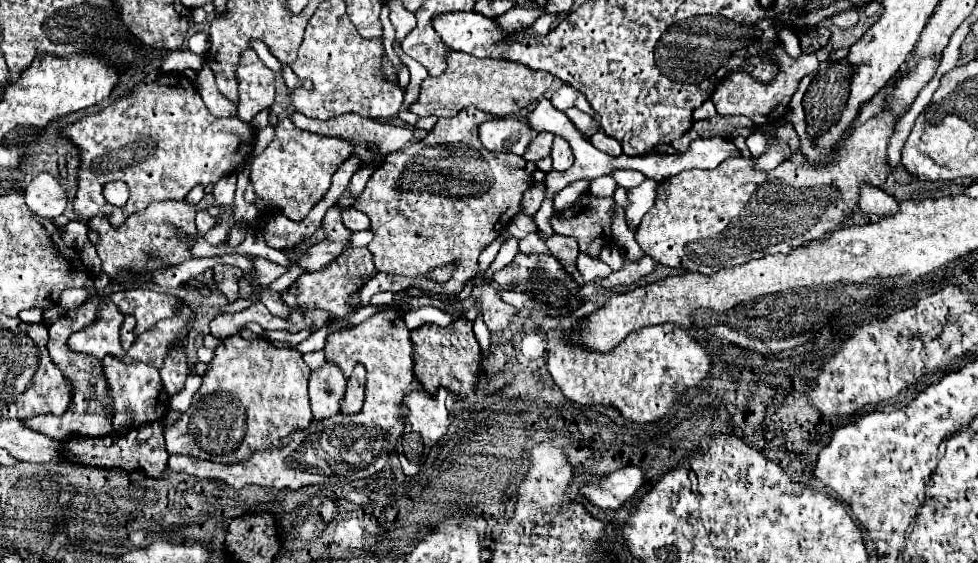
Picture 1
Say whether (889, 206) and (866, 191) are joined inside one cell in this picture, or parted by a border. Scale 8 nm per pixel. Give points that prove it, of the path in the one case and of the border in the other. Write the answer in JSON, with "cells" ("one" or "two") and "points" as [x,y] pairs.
{"cells":"one","points":[[880,199]]}

